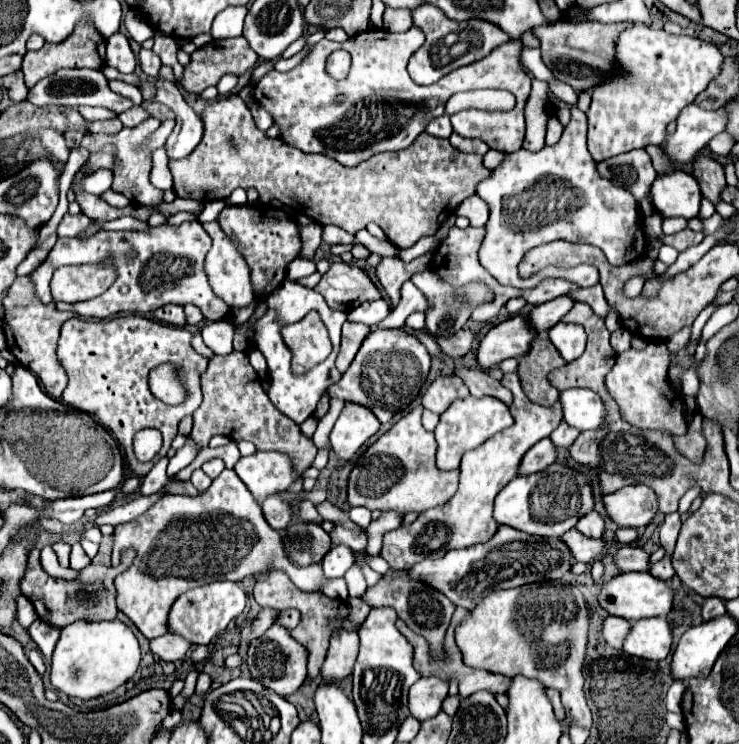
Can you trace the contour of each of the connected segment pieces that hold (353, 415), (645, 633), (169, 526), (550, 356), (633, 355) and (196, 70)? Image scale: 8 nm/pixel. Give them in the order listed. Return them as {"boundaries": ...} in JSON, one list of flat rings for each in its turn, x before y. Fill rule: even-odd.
{"boundaries":[[[346,402,330,432,332,450,340,460,350,460,358,448,378,432,378,428,380,422,370,408,356,402]],[[646,618,632,624,622,650,646,660,664,660,672,646,672,628,666,618]],[[224,470,200,496,164,494,158,504,142,516,114,528,112,566,118,566,120,552,128,546,138,550,134,564,116,580,116,604,148,640,168,632,168,612,174,600,196,586,216,580,244,582,268,570,284,570,290,580,306,592,320,592,324,572,320,564,298,568,286,560,280,534,266,524,260,504,254,500,234,470]],[[540,334,530,344,526,356,518,358,518,376,530,402,540,406,552,406,558,400,560,392,548,384,548,374,556,368,562,368,564,364,566,362,546,334]],[[664,342,648,344,644,350,626,350,616,356,614,368,606,376,606,388,620,408,622,420,642,430,658,430,666,434,684,434,684,404,682,396,672,390,668,382,668,348]],[[240,36,240,38,226,38,226,40,212,40,206,46,198,48,196,52,192,52,190,64,184,66,184,72,182,72,182,86,184,86,186,92,200,94,208,86,216,86,218,80,224,74,228,74,228,72,234,72,236,76,244,74,250,66,256,64,256,60,258,60,258,56,248,46,248,40,244,36]]]}

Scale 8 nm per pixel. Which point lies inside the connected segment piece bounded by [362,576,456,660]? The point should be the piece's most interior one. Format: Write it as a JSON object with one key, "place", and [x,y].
{"place":[428,613]}

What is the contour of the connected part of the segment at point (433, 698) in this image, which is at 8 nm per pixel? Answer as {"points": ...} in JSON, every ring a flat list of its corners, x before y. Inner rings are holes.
{"points":[[436,676,420,678,410,686,408,692,408,708,416,720,428,720,440,712,444,698,448,696,448,684,438,680]]}

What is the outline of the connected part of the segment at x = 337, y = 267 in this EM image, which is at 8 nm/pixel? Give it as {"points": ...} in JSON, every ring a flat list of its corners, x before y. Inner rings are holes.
{"points":[[332,262,328,272,318,282,318,292,326,298,330,308,350,312,362,302,382,298,378,286,356,264]]}

